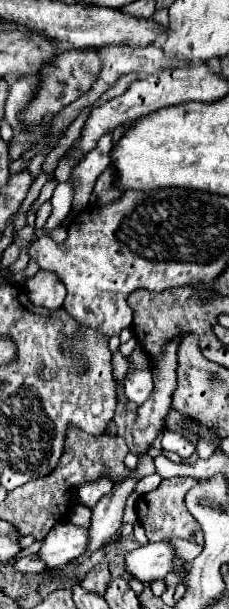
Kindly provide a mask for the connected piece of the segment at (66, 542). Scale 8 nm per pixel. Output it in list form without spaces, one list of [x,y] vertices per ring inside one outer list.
[[[61,522],[45,536],[35,556],[41,562],[45,562],[47,568],[57,568],[81,556],[85,546],[87,546],[87,530],[77,528],[71,522]]]

